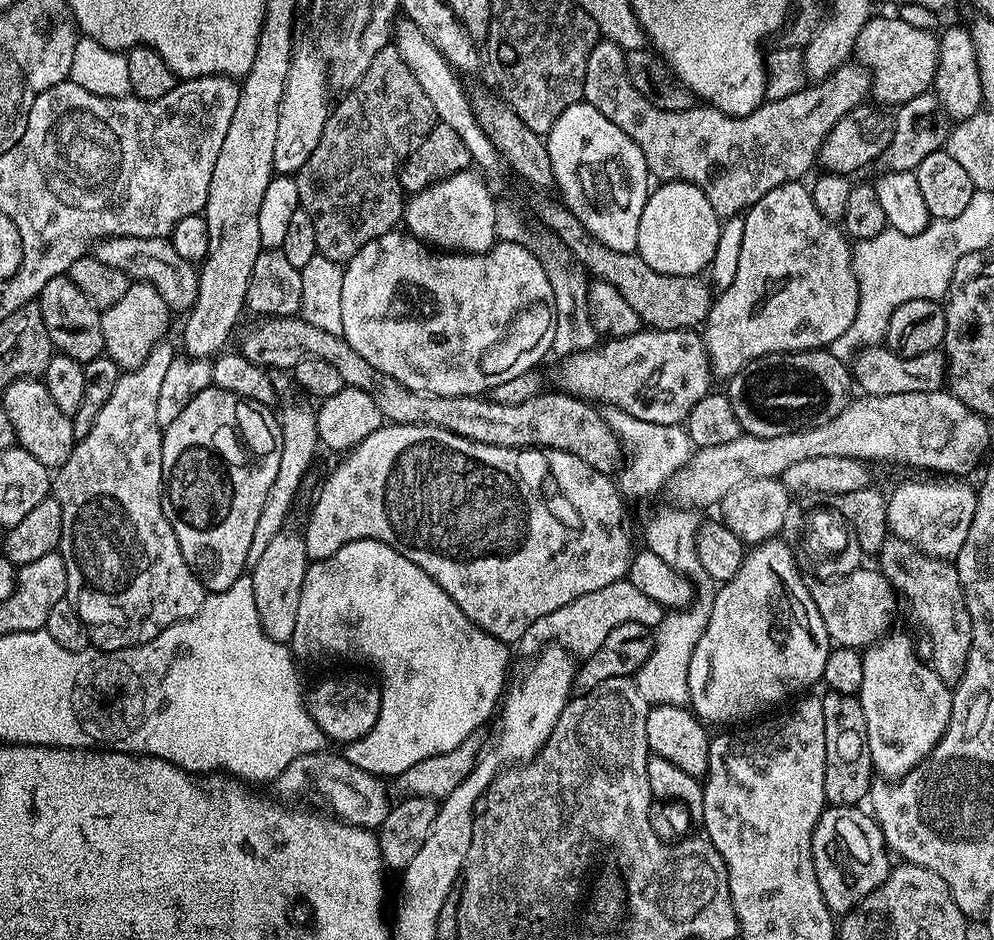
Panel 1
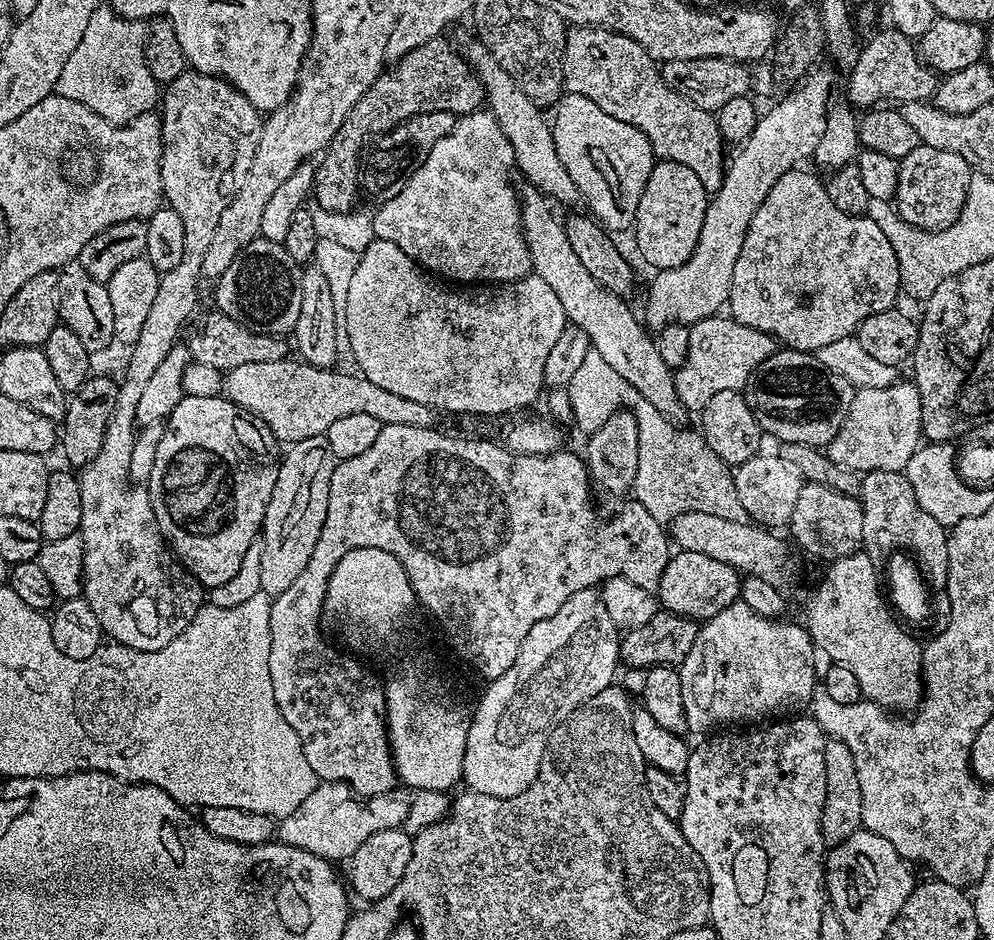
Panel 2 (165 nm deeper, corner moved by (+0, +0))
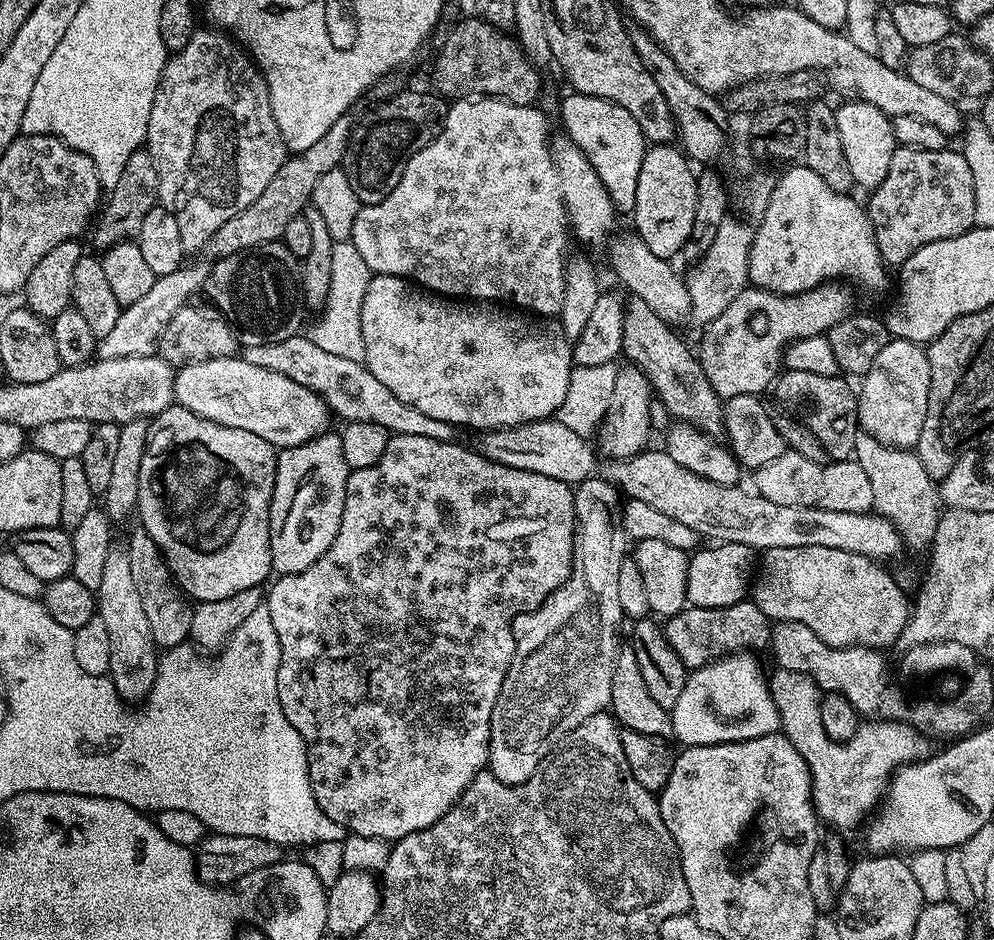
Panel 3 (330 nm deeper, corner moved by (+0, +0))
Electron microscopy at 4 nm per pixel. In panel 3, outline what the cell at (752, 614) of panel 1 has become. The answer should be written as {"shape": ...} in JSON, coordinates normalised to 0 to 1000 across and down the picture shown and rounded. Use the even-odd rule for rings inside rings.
{"shape":[[[756,693],[737,694],[725,702],[716,702],[706,710],[693,714],[686,739],[674,754],[676,760],[676,783],[685,787],[685,793],[697,796],[711,791],[729,791],[739,787],[767,785],[771,781],[786,778],[785,760],[773,732],[773,719],[769,711],[760,702]]]}

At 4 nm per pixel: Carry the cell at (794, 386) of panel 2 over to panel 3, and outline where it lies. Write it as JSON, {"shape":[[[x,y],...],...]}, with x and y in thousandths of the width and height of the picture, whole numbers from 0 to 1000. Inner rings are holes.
{"shape":[[[789,394],[779,405],[779,418],[794,434],[796,441],[804,447],[824,468],[830,482],[837,489],[852,489],[860,482],[863,463],[861,440],[862,418],[845,400],[811,398],[811,394]]]}

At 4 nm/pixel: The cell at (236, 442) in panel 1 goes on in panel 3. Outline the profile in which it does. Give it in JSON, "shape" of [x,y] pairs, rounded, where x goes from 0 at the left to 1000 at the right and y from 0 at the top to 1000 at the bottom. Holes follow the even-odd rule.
{"shape":[[[174,429],[172,434],[163,436],[159,441],[152,444],[149,452],[149,465],[147,466],[147,479],[145,480],[145,486],[143,487],[143,500],[141,501],[141,507],[139,509],[139,534],[137,535],[137,539],[139,541],[139,553],[141,549],[142,555],[145,556],[142,557],[144,565],[149,566],[151,568],[151,572],[159,581],[159,585],[164,589],[170,606],[173,607],[174,617],[177,618],[181,629],[185,631],[186,635],[192,636],[197,640],[219,640],[220,637],[231,636],[233,632],[238,632],[239,629],[249,628],[252,624],[263,624],[263,622],[266,621],[265,617],[268,616],[267,618],[269,618],[271,614],[275,612],[274,595],[272,594],[272,534],[274,533],[274,527],[276,526],[279,484],[279,478],[275,477],[272,470],[268,470],[268,466],[260,466],[260,462],[252,462],[252,457],[239,457],[235,453],[223,453],[219,449],[211,449],[207,445],[203,445],[199,440],[195,440],[191,436],[187,436],[179,429]]]}

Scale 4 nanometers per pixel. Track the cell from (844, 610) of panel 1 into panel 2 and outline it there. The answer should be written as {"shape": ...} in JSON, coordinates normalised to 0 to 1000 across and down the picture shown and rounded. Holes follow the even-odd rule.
{"shape":[[[709,545],[682,547],[674,559],[675,578],[683,586],[710,589],[719,597],[743,606],[748,613],[762,613],[767,619],[775,619],[775,623],[793,628],[801,613],[801,596],[797,593],[798,584],[794,576],[784,574],[781,569],[780,565],[744,551],[722,551]]]}

